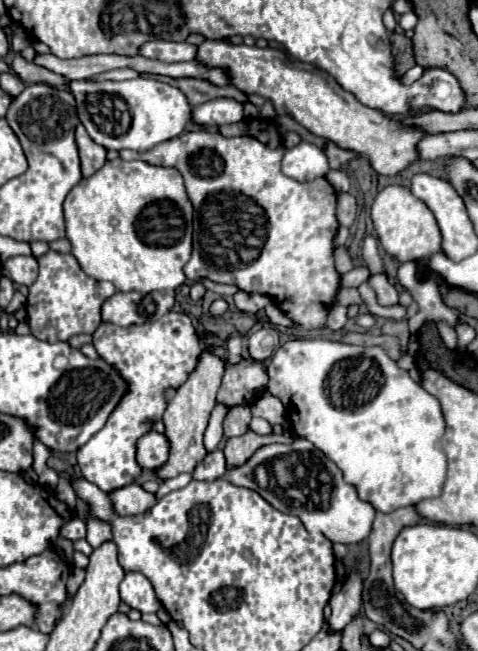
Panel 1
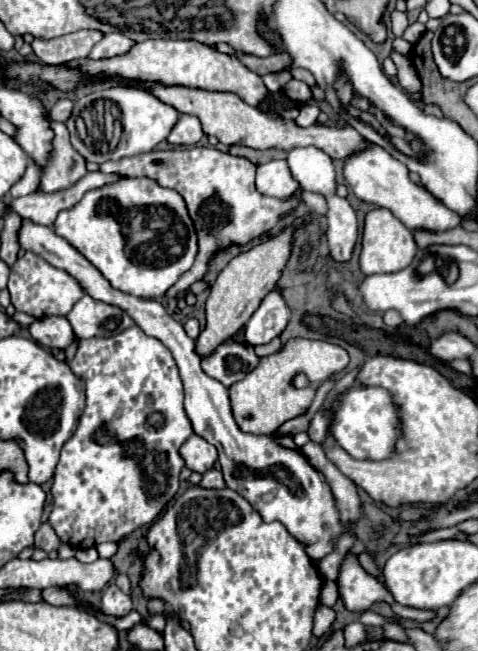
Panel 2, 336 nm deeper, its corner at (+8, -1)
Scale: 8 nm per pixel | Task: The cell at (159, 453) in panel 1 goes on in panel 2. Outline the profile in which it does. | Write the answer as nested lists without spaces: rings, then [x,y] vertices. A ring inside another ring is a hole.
[[[192,434],[182,446],[180,446],[180,456],[186,462],[186,466],[194,472],[204,474],[216,464],[216,448],[208,444],[204,438]]]

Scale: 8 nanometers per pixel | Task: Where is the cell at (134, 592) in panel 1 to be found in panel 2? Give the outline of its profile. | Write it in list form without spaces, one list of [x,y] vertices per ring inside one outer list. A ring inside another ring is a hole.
[[[110,584],[104,590],[102,602],[100,602],[100,610],[104,614],[110,614],[110,616],[124,616],[124,614],[128,614],[132,610],[132,600],[116,584]]]

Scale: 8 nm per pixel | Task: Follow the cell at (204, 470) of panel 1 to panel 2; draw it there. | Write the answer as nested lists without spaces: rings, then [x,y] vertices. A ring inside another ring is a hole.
[[[210,468],[208,472],[202,474],[202,482],[200,482],[202,488],[224,488],[224,478],[222,478],[222,472],[218,468]]]

